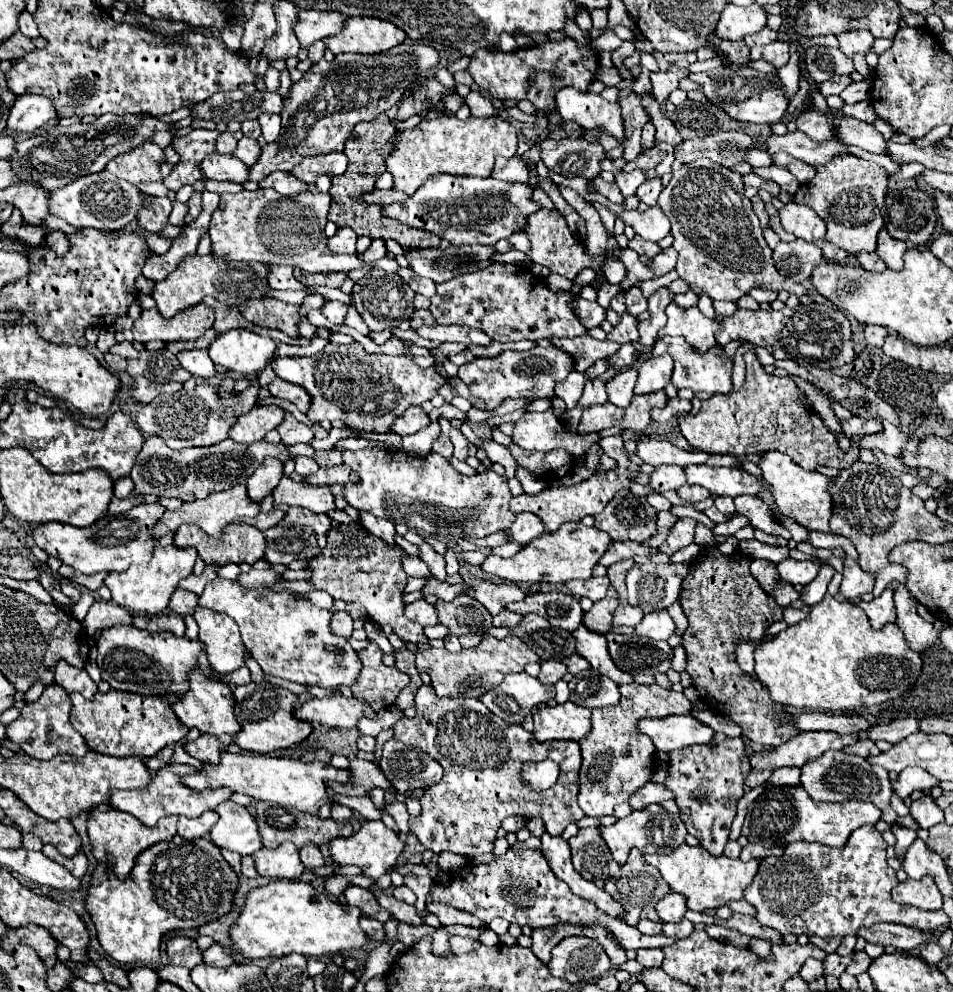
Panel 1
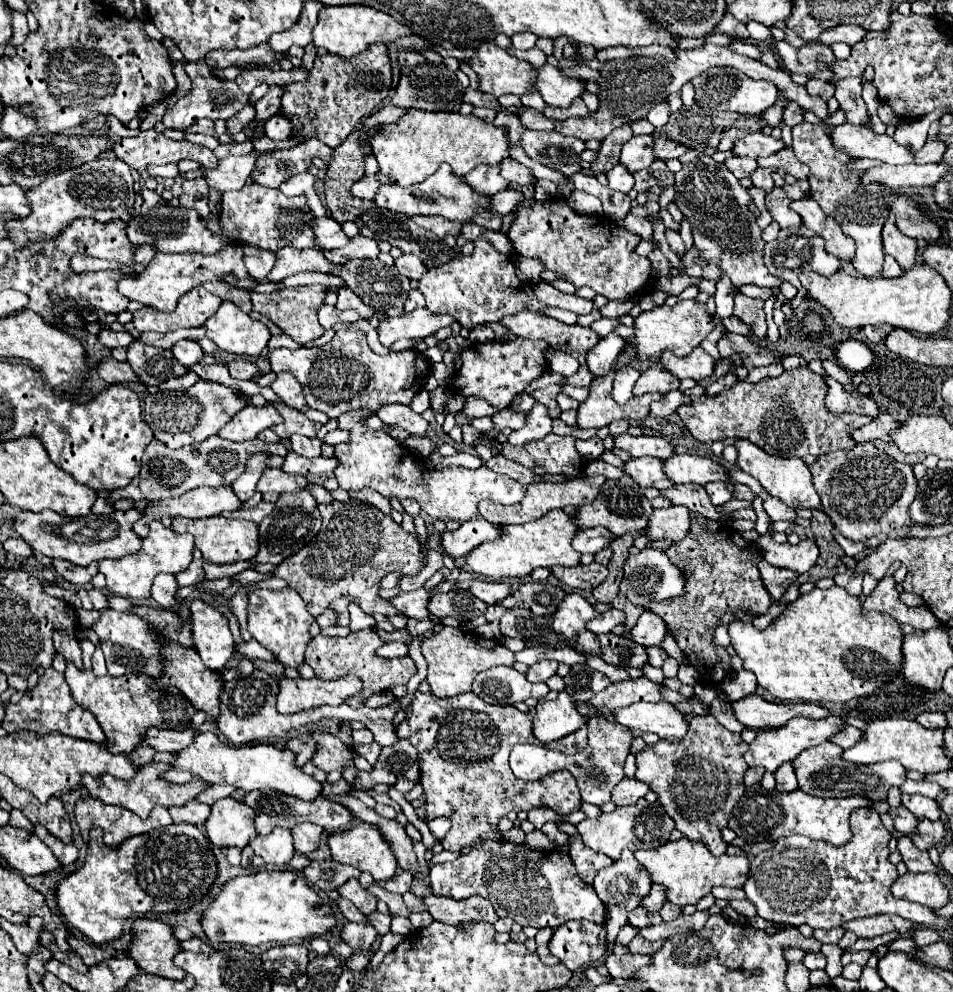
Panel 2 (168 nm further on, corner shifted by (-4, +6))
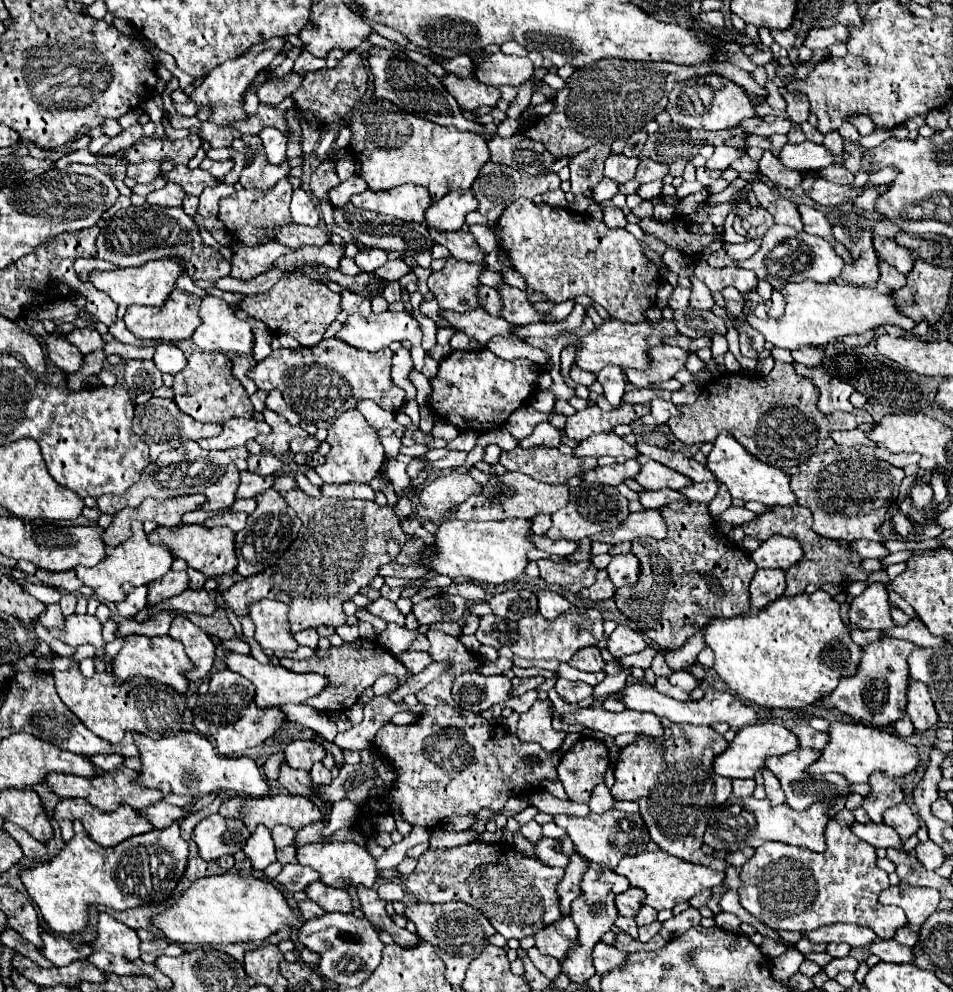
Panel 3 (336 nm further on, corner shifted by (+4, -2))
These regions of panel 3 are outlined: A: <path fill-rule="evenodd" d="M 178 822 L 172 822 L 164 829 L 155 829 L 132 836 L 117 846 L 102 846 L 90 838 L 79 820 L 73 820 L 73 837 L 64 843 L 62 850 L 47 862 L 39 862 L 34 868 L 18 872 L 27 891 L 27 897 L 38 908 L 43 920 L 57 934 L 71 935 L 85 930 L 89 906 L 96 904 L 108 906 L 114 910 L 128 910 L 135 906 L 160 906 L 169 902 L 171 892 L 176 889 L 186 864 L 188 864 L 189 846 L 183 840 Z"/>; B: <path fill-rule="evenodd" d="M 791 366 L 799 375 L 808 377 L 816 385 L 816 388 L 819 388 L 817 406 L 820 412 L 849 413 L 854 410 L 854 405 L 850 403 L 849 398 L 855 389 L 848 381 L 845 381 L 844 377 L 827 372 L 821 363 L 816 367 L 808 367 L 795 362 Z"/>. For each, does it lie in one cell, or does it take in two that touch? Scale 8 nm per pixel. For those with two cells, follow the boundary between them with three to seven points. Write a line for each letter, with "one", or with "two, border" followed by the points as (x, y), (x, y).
A: one
B: one

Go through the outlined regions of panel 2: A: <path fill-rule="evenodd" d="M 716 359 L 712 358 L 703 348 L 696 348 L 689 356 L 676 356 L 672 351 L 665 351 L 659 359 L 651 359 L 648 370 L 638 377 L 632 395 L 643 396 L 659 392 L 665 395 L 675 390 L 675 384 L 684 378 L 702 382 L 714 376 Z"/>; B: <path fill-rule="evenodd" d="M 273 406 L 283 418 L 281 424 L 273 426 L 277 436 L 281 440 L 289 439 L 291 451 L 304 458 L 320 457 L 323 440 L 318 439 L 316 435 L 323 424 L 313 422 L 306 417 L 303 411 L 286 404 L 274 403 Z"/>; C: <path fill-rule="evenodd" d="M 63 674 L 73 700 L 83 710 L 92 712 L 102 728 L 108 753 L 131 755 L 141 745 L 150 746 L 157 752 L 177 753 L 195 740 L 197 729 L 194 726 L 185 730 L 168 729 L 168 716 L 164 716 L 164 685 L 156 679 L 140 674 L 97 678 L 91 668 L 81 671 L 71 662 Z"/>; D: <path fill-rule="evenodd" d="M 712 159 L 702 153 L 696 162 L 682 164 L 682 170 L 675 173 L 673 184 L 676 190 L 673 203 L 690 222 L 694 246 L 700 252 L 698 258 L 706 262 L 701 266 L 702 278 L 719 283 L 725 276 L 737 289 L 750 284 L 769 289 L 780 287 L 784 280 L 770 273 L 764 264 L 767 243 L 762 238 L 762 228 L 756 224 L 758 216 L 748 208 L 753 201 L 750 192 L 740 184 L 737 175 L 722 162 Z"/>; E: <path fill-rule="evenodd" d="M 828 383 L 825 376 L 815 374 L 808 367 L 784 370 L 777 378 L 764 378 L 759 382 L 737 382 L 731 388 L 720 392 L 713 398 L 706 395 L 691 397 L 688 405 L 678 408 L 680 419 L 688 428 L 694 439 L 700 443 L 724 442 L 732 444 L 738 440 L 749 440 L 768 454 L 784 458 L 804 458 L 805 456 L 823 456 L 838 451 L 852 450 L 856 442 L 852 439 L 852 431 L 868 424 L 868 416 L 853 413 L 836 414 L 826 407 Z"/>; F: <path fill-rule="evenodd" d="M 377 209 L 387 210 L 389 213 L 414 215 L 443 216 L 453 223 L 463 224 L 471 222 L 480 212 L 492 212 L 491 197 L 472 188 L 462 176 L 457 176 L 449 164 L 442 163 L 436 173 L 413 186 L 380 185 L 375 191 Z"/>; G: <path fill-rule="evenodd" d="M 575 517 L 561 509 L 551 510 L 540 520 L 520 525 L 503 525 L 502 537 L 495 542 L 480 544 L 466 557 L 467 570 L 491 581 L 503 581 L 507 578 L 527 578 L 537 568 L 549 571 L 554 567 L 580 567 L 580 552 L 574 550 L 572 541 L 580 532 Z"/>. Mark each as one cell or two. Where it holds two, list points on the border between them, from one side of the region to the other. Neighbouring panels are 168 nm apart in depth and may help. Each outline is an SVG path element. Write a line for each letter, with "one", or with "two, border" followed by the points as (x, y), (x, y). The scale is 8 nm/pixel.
A: two, border (659, 358), (661, 363), (678, 381)
B: two, border (315, 437), (295, 433), (289, 439)
C: two, border (167, 729), (165, 727), (151, 727), (142, 740), (143, 744)
D: one
E: one
F: one
G: one

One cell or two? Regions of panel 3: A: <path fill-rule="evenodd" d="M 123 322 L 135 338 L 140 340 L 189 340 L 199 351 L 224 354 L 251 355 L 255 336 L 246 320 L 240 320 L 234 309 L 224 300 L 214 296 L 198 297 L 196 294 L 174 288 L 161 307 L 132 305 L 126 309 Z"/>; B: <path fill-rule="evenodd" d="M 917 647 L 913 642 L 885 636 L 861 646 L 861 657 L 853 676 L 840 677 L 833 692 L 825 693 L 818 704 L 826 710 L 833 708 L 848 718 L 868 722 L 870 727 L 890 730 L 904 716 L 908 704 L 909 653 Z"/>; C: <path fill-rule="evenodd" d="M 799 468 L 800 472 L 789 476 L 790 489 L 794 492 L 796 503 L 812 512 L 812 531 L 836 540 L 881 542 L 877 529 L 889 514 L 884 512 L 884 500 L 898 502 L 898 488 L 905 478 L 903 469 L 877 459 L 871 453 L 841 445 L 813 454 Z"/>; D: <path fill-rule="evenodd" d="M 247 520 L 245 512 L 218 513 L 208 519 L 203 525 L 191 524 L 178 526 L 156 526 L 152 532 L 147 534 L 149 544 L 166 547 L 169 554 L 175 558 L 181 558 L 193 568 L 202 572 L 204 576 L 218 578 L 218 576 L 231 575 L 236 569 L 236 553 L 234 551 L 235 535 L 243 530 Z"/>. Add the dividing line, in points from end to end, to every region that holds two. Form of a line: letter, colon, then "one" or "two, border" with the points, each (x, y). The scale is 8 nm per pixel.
A: two, border (201, 299), (197, 311), (200, 323), (195, 328), (191, 340)
B: one
C: one
D: two, border (203, 525), (206, 527), (225, 526), (235, 534)

